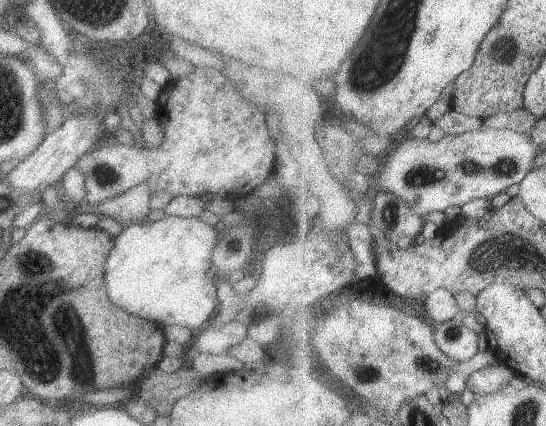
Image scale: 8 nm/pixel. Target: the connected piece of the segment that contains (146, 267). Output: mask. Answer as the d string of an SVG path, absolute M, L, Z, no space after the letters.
M164 216L161 220L148 220L125 225L113 238L112 249L105 261L103 280L108 299L127 314L153 321L162 328L171 325L202 329L210 321L216 307L216 284L212 270L211 253L219 233L198 218Z

